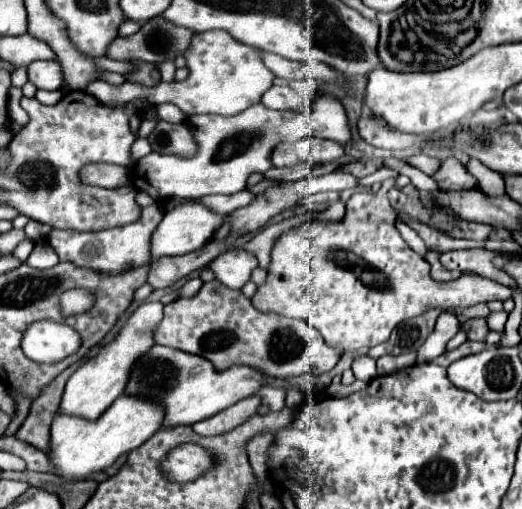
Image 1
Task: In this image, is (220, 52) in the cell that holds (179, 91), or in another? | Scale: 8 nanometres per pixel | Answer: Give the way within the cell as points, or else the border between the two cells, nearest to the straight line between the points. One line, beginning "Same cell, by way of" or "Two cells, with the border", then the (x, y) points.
Same cell, by way of (198, 90)

